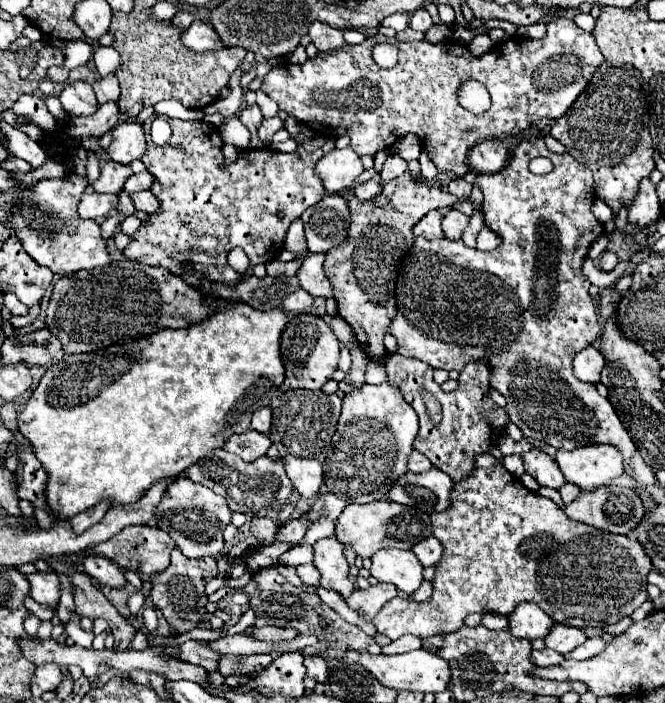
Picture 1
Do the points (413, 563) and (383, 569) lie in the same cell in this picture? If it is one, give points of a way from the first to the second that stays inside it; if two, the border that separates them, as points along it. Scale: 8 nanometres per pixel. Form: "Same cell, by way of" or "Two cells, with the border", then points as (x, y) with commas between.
Same cell, by way of (398, 567)

